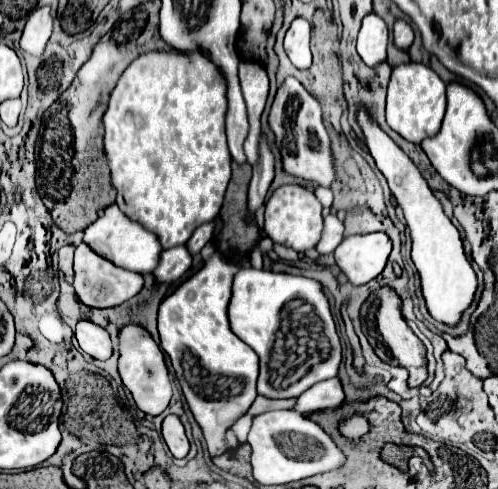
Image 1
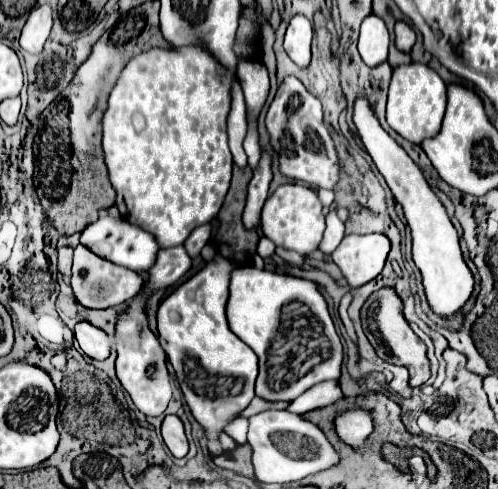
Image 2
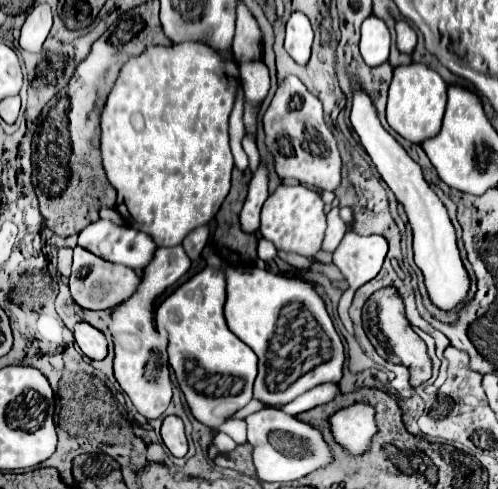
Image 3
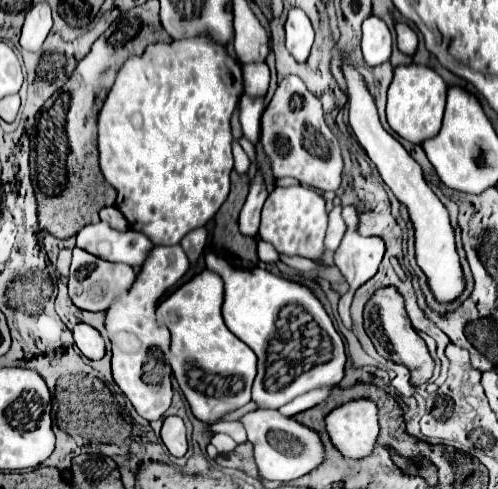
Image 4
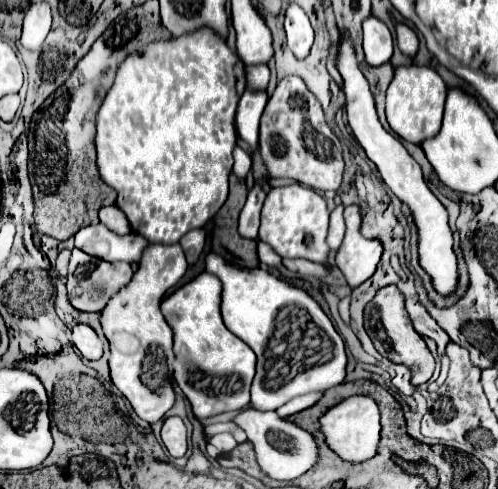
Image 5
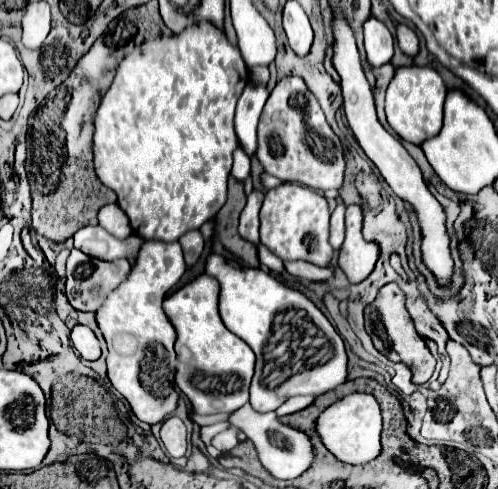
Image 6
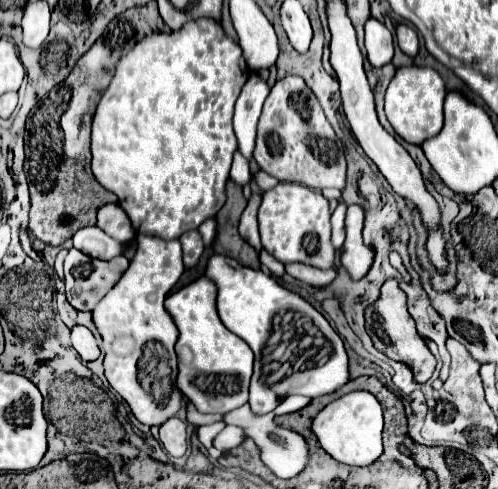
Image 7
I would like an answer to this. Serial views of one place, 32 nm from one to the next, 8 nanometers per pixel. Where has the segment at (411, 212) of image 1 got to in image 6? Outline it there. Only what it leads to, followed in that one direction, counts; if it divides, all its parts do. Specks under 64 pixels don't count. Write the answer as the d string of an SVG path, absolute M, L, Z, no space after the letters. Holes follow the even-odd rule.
M332 10L332 14L334 14L334 18L332 18L332 30L334 30L332 64L334 64L334 68L336 68L336 72L340 76L340 86L342 86L342 96L344 96L344 114L348 118L348 124L350 124L352 132L354 132L354 138L358 140L358 144L362 146L366 156L376 164L382 178L390 184L392 192L396 196L400 196L402 200L412 204L414 212L418 214L418 222L420 222L422 236L424 236L422 238L424 262L436 274L440 284L448 284L448 278L452 276L452 266L454 264L452 264L452 256L450 256L450 238L448 238L446 226L444 226L444 220L446 220L444 210L438 204L438 200L430 194L430 190L426 188L422 172L420 172L418 164L414 162L414 158L378 122L376 108L374 108L374 96L372 96L370 84L368 84L368 80L364 76L364 70L362 70L362 60L360 60L360 52L356 48L354 32L352 32L348 20L344 20L344 16L336 16L338 14L336 10Z

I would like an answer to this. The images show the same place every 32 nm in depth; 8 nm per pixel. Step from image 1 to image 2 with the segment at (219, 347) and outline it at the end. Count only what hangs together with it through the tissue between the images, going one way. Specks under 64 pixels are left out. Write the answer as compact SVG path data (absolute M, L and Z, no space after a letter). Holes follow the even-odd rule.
M218 254L214 262L208 262L198 274L162 300L156 312L158 334L166 340L164 350L168 360L176 372L192 416L206 428L208 450L214 456L222 454L218 444L222 426L234 420L250 404L254 398L254 380L258 376L256 354L230 332L226 322L228 282L234 268L236 264Z

